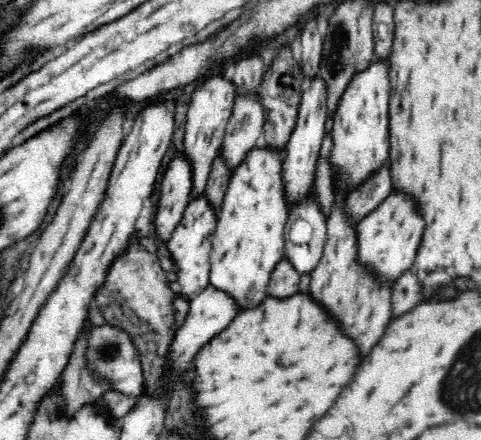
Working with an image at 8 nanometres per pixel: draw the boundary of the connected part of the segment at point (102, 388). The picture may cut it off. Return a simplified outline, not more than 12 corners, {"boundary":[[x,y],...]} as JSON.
{"boundary":[[90,318],[75,341],[58,395],[66,411],[94,403],[108,384],[94,382],[84,369]]}

